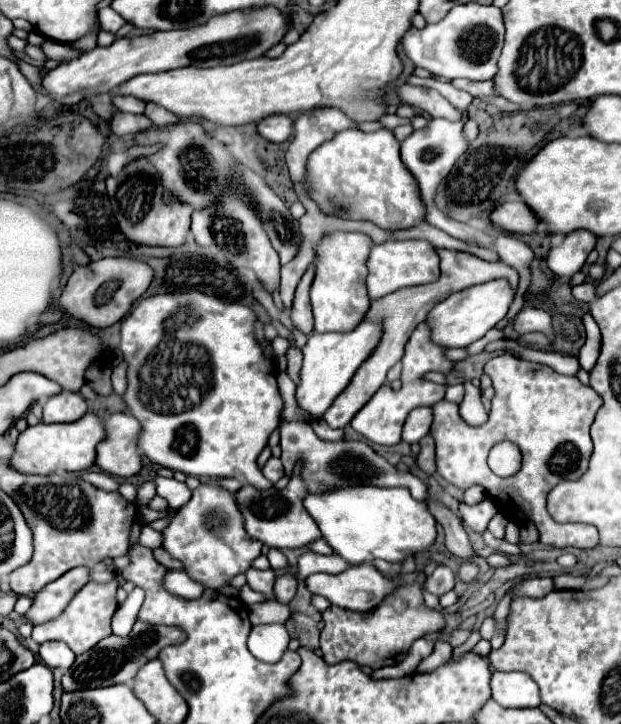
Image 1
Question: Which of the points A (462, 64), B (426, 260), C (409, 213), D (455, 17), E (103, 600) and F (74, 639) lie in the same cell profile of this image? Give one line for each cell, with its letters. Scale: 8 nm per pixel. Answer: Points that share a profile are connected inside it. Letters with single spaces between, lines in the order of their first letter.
A D
B
C
E F

